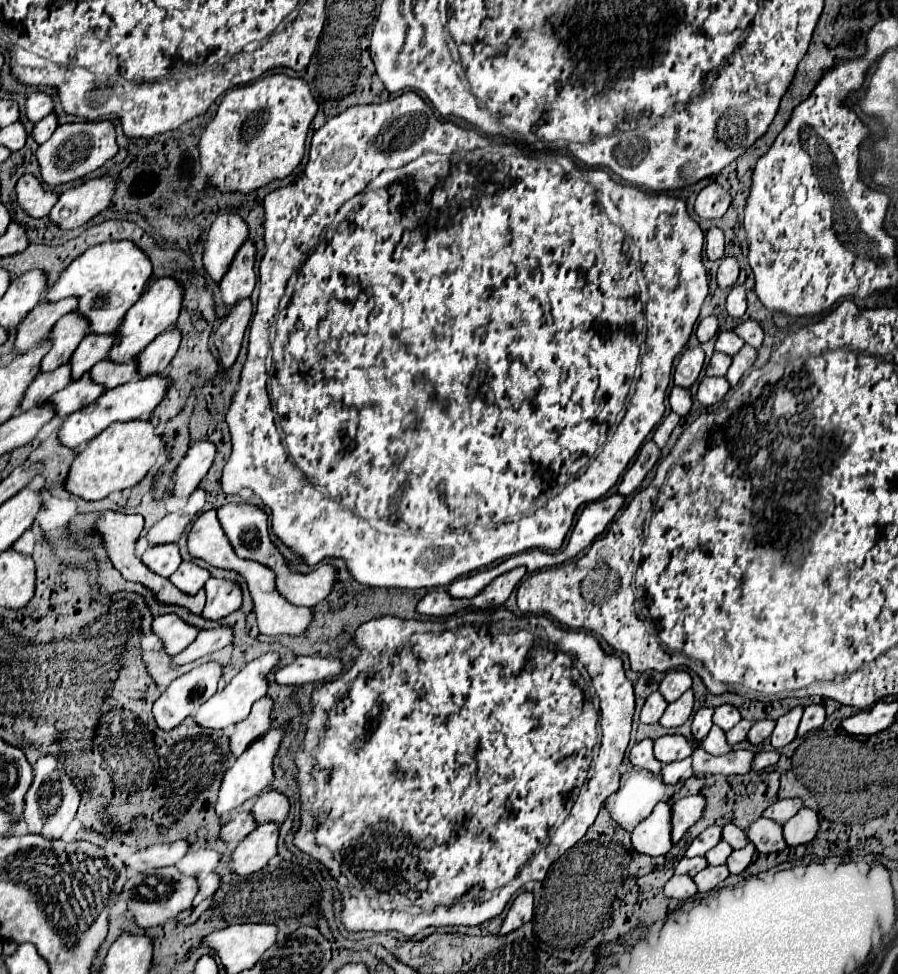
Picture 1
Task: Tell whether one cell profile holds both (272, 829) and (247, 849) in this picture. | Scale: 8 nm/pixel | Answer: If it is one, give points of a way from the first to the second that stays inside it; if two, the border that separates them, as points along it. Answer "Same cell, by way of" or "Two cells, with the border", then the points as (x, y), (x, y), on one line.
Same cell, by way of (271, 829)

